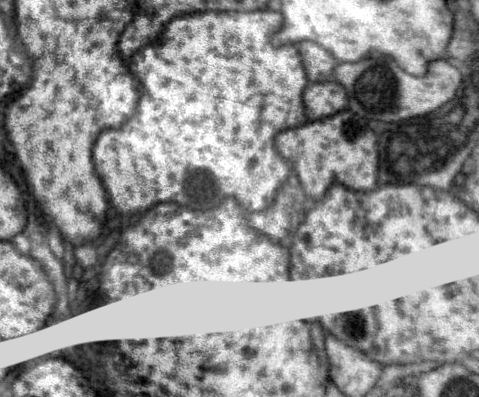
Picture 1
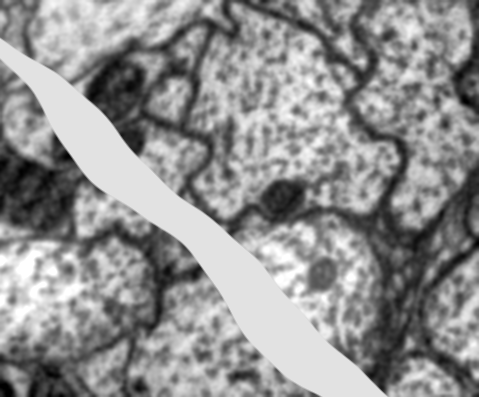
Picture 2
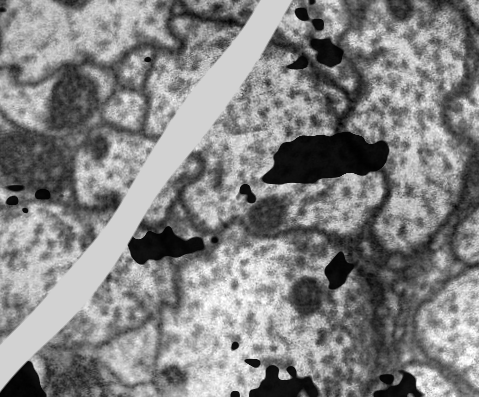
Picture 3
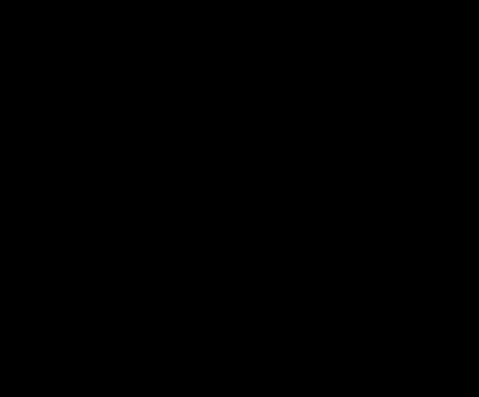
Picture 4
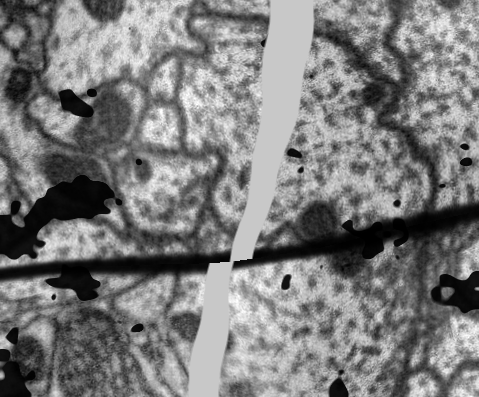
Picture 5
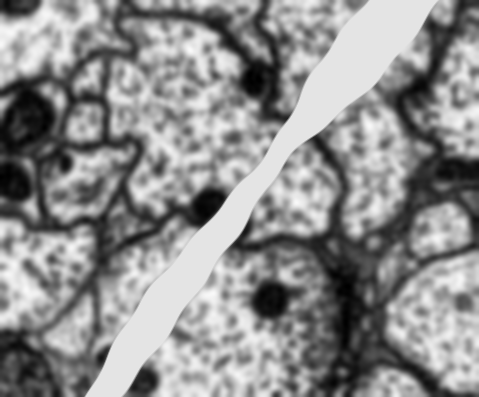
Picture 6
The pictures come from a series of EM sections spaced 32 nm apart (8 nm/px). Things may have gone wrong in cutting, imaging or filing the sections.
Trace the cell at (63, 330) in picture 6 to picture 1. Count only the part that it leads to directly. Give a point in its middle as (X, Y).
(350, 372)

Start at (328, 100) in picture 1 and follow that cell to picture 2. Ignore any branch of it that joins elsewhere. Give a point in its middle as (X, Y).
(170, 97)

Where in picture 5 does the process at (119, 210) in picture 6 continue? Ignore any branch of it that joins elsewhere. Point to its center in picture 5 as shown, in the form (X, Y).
(214, 244)

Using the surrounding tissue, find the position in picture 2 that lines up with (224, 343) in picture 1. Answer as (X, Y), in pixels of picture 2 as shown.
(231, 349)

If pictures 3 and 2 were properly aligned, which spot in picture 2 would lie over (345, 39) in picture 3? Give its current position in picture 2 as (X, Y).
(358, 21)

